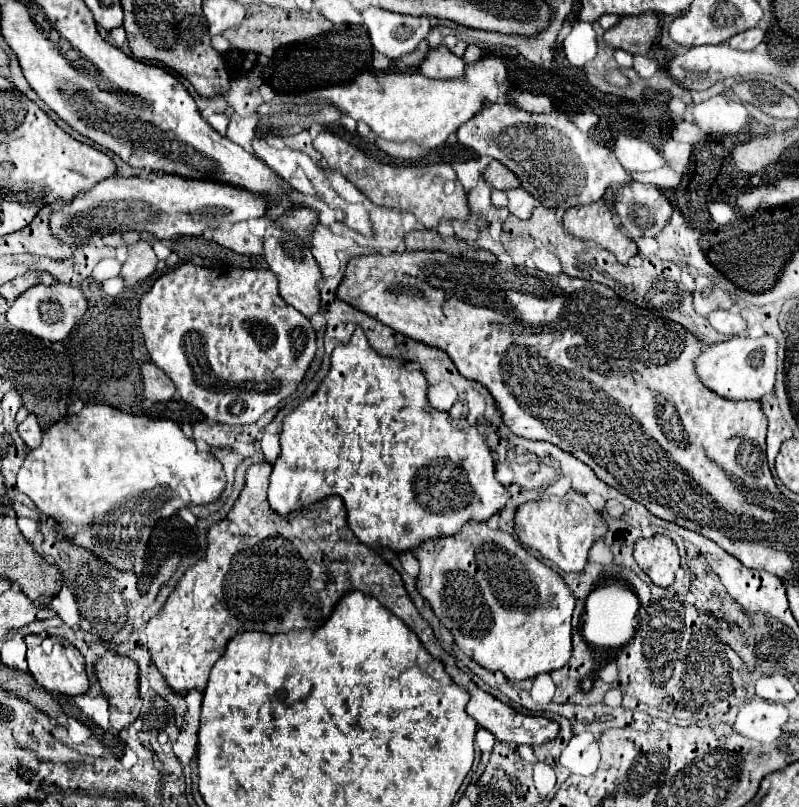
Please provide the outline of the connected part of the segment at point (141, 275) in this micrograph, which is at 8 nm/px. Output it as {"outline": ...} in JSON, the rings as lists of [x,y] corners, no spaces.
{"outline":[[[140,240],[132,246],[128,246],[128,260],[122,266],[122,280],[124,280],[124,288],[132,288],[138,282],[150,278],[156,270],[158,258],[152,250],[152,244],[146,240]]]}

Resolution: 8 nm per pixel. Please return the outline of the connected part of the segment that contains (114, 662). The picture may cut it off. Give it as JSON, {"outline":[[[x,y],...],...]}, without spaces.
{"outline":[[[106,652],[96,664],[96,678],[102,688],[102,694],[108,698],[110,704],[110,726],[116,730],[128,728],[138,718],[142,706],[142,700],[138,696],[138,666],[126,656]]]}

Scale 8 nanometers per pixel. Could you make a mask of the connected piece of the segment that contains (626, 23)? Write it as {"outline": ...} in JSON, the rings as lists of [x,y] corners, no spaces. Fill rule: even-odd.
{"outline":[[[654,12],[640,16],[620,16],[618,24],[604,32],[604,42],[614,50],[626,50],[630,54],[648,54],[658,32],[658,18]]]}

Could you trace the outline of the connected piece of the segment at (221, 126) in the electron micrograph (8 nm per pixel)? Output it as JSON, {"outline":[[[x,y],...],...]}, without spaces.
{"outline":[[[212,114],[210,118],[208,118],[208,124],[216,130],[216,132],[220,132],[222,136],[226,134],[226,126],[228,126],[228,116],[226,114]]]}

